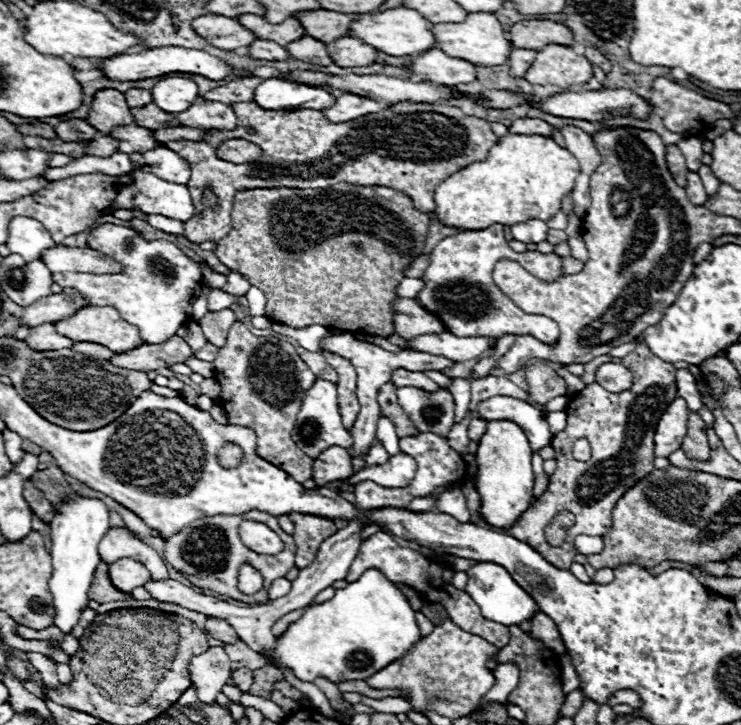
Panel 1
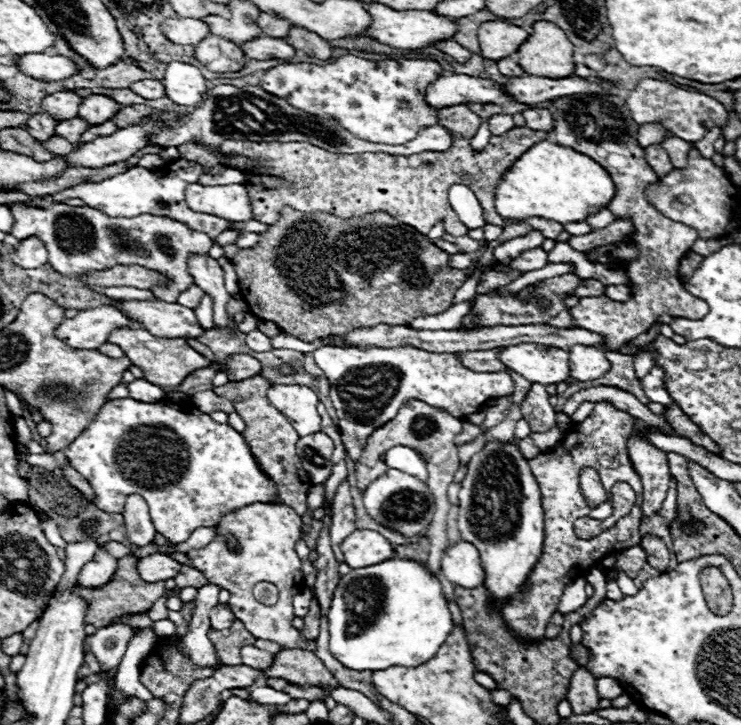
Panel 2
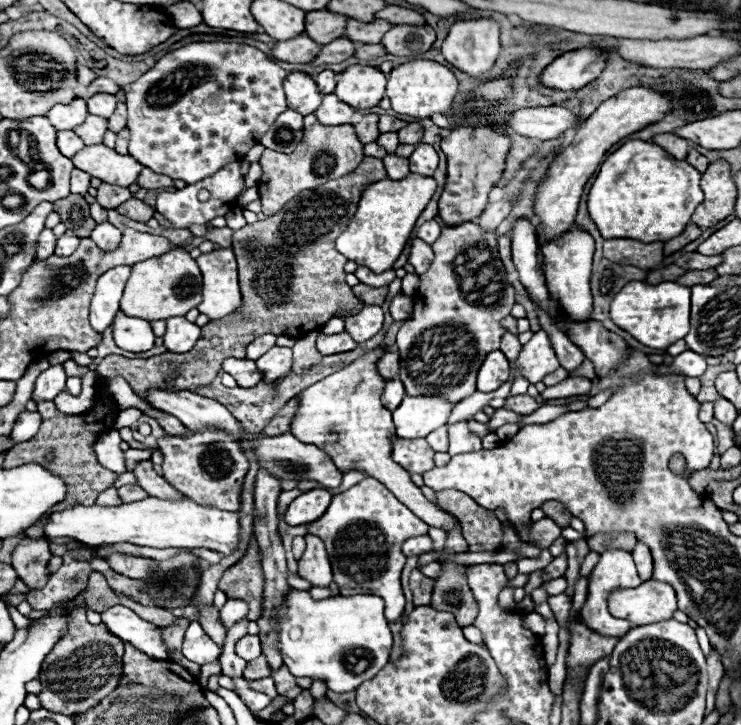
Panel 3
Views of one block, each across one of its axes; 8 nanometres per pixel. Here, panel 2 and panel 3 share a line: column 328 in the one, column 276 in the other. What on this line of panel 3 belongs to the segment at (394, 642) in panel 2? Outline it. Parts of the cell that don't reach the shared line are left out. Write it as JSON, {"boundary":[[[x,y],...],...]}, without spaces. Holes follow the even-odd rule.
{"boundary":[[[290,588],[282,606],[276,610],[274,620],[276,620],[276,630],[278,630],[278,650],[288,670],[294,676],[322,680],[326,682],[328,690],[334,690],[334,692],[352,692],[362,682],[376,676],[380,668],[388,664],[388,656],[394,644],[392,632],[384,618],[384,600],[378,596],[370,596],[370,594],[332,596],[324,600],[314,600],[308,590]]]}

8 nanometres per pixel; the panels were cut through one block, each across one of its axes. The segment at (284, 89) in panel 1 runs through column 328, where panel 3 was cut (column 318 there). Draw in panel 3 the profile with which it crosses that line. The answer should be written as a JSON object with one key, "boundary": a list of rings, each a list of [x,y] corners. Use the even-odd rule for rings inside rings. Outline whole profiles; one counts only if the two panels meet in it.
{"boundary":[[[290,72],[284,80],[284,92],[286,92],[288,108],[300,112],[302,116],[312,114],[322,104],[322,96],[324,96],[318,92],[312,76],[304,72]]]}

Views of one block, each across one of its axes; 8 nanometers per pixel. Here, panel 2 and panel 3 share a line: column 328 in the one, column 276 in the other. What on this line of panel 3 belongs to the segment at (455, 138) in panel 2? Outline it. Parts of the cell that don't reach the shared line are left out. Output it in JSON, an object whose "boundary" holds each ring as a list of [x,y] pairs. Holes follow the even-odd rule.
{"boundary":[[[308,114],[304,117],[304,138],[292,154],[282,154],[266,148],[260,158],[260,166],[264,170],[258,182],[262,212],[266,216],[272,216],[288,200],[296,198],[302,190],[318,188],[328,180],[336,180],[354,172],[356,166],[362,162],[362,158],[364,158],[364,146],[354,134],[352,124],[340,124],[340,128],[328,128],[320,124],[312,114]]]}

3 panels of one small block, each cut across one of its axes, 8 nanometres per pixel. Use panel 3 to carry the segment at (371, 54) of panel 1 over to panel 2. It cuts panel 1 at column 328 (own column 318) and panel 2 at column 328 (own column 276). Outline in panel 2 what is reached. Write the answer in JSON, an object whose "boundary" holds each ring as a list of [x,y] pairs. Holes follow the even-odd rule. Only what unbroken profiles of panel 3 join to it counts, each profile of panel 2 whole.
{"boundary":[[[292,28],[290,36],[286,40],[290,40],[290,44],[294,44],[294,48],[302,50],[308,56],[314,56],[314,58],[320,58],[320,60],[332,58],[332,44],[322,40],[314,32],[306,32],[304,28]]]}

